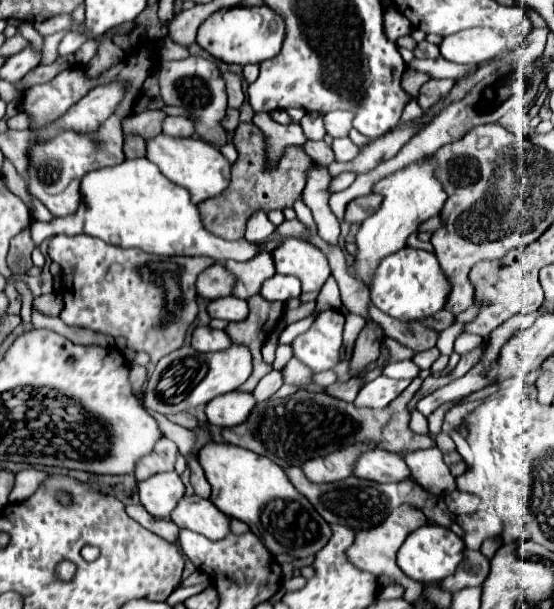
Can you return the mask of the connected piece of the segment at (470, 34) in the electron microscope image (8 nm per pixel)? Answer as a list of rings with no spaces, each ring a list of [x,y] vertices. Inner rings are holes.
[[[464,29],[444,37],[440,53],[444,59],[462,65],[482,65],[506,51],[508,43],[500,35],[488,35],[488,29]]]

